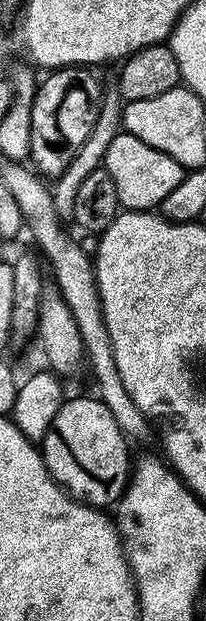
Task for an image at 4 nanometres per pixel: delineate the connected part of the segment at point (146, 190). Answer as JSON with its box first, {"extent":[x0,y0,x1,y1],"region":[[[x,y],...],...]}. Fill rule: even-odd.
{"extent":[102,133,186,211],"region":[[[127,133],[117,134],[110,142],[102,165],[114,180],[118,189],[118,201],[126,211],[152,211],[159,208],[160,203],[182,184],[186,174],[186,169],[178,161],[174,161],[174,157]]]}

